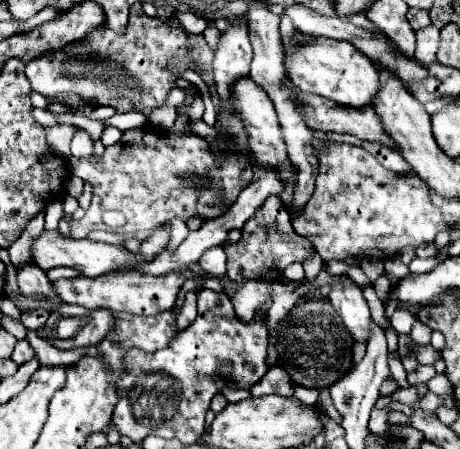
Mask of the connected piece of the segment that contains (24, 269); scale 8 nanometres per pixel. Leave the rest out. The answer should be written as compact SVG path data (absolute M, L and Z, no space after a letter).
M26 262L16 268L16 280L22 294L46 294L56 306L62 306L62 300L54 294L52 282L48 280L46 272L38 268L34 262Z

